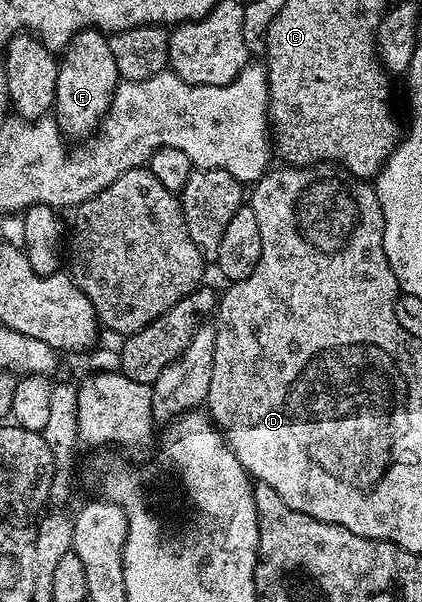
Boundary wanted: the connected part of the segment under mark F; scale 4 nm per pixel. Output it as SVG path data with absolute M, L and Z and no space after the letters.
M81 29L61 50L56 75L53 116L67 139L85 139L98 127L118 90L116 59L112 59L110 38L100 29Z

